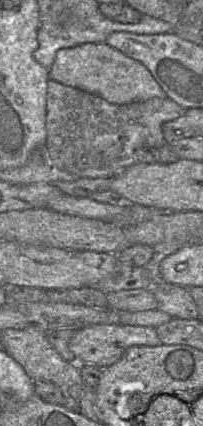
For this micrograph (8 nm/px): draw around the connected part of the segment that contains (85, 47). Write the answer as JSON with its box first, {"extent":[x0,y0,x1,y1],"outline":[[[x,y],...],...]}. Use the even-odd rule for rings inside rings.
{"extent":[49,43,167,105],"outline":[[[87,43],[59,50],[49,70],[49,76],[58,83],[83,90],[117,105],[167,97],[142,63],[106,43]]]}

